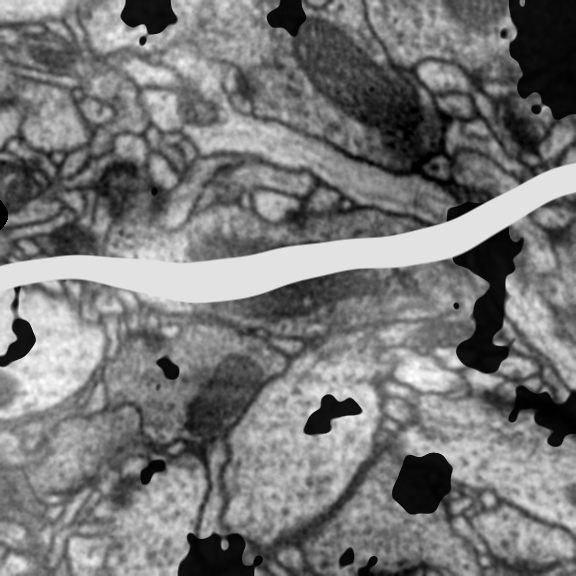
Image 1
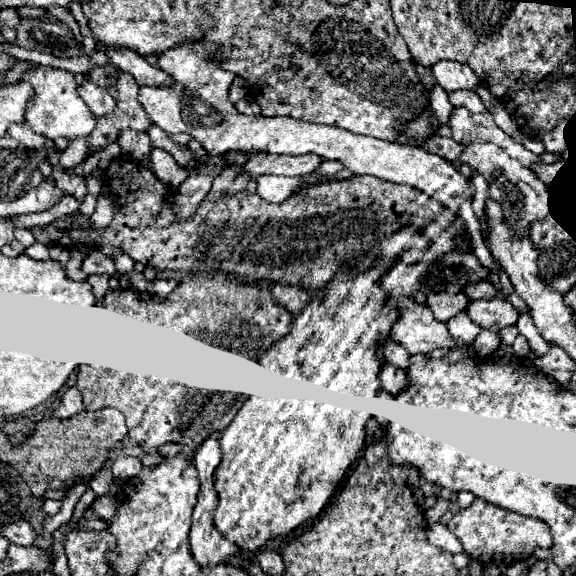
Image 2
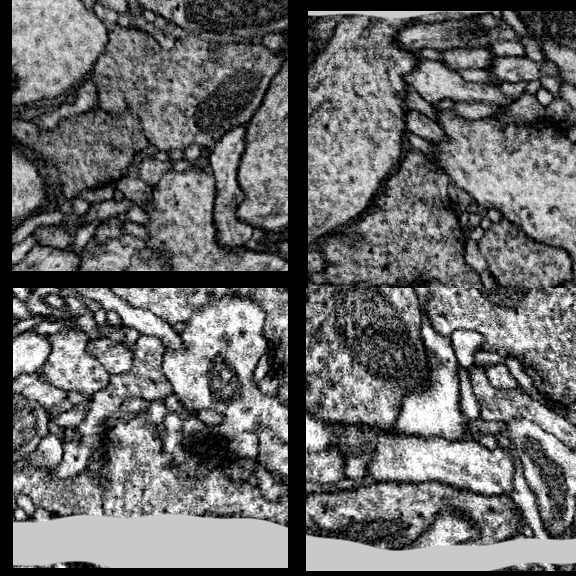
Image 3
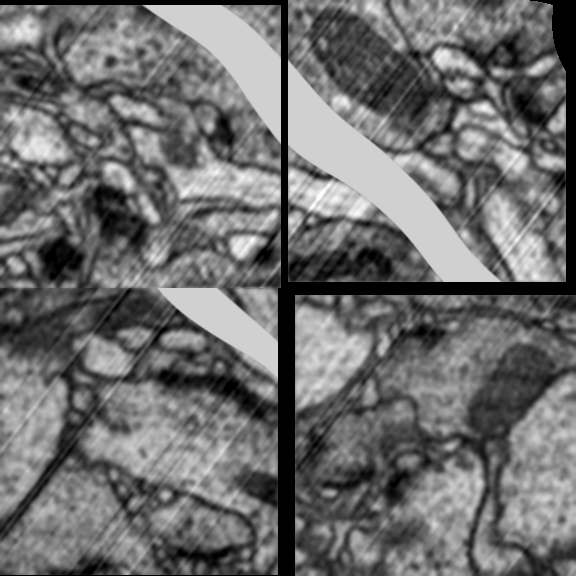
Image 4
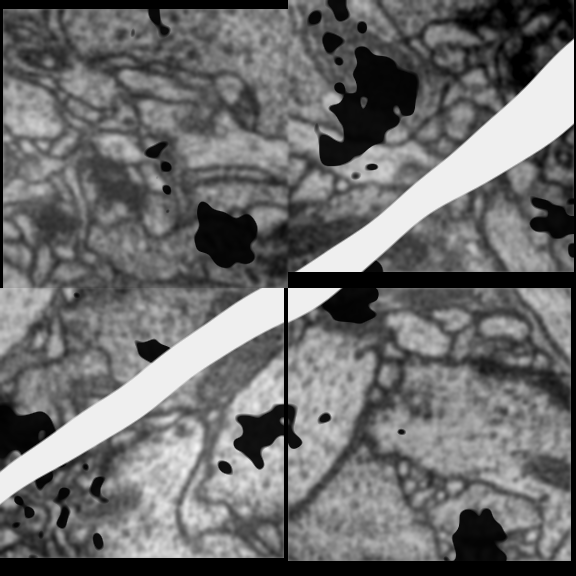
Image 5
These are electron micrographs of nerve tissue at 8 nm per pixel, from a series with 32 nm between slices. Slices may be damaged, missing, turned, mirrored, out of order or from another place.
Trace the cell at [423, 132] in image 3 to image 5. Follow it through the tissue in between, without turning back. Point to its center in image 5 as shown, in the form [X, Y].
[389, 371]

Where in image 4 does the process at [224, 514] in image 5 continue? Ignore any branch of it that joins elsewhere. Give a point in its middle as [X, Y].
[490, 557]

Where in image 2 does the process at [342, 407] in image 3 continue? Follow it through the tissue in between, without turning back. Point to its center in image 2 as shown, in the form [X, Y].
[347, 69]

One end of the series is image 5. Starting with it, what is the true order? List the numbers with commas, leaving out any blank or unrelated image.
5, 4, 1, 2, 3

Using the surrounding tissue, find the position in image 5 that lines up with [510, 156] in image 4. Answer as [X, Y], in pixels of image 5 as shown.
[523, 168]

